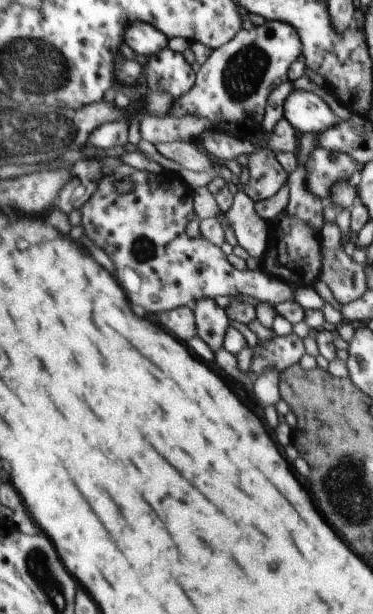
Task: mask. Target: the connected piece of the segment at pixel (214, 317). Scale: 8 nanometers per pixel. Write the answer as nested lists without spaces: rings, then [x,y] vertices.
[[[202,299],[194,305],[198,336],[207,342],[212,350],[224,348],[227,330],[231,327],[225,308],[220,308],[214,299]]]

